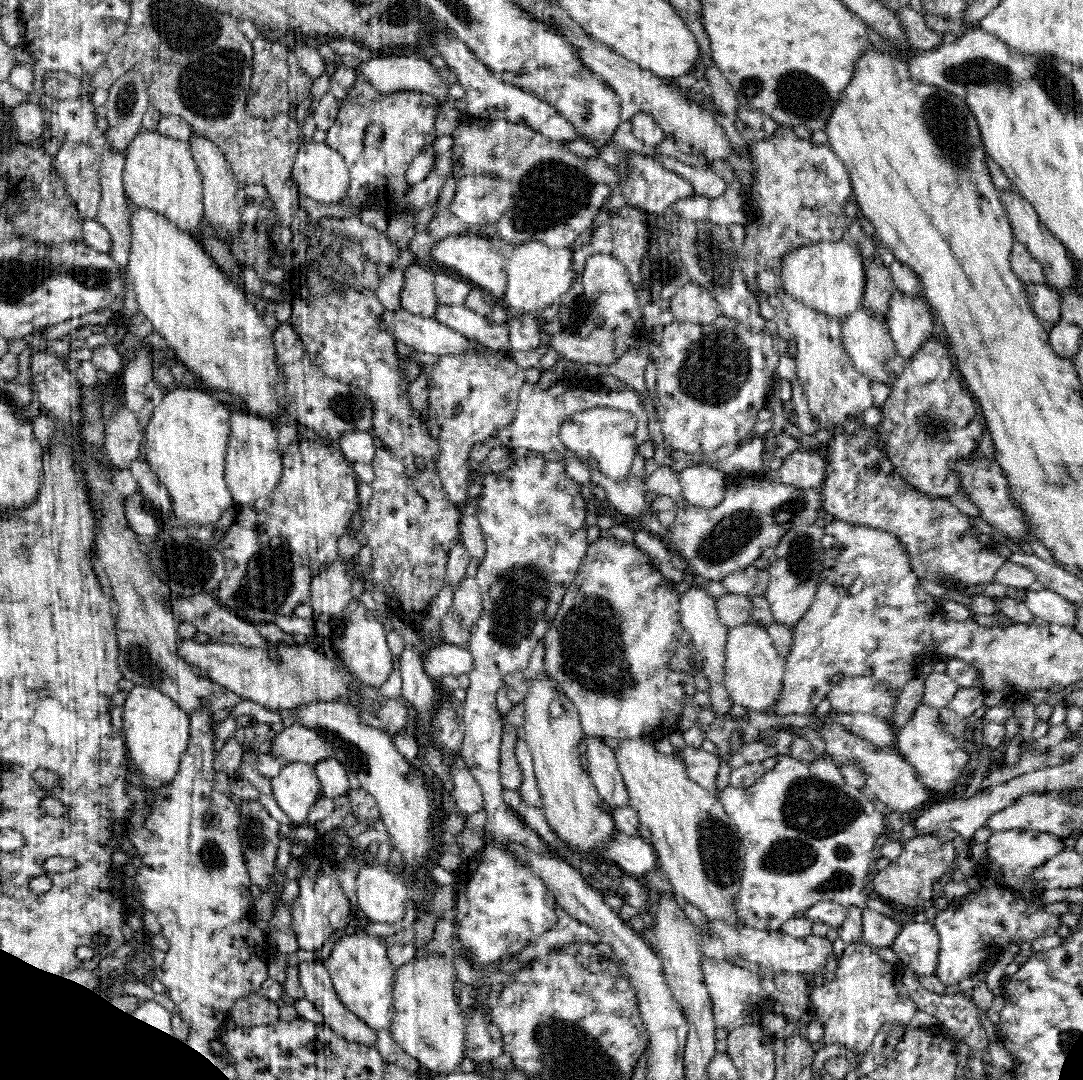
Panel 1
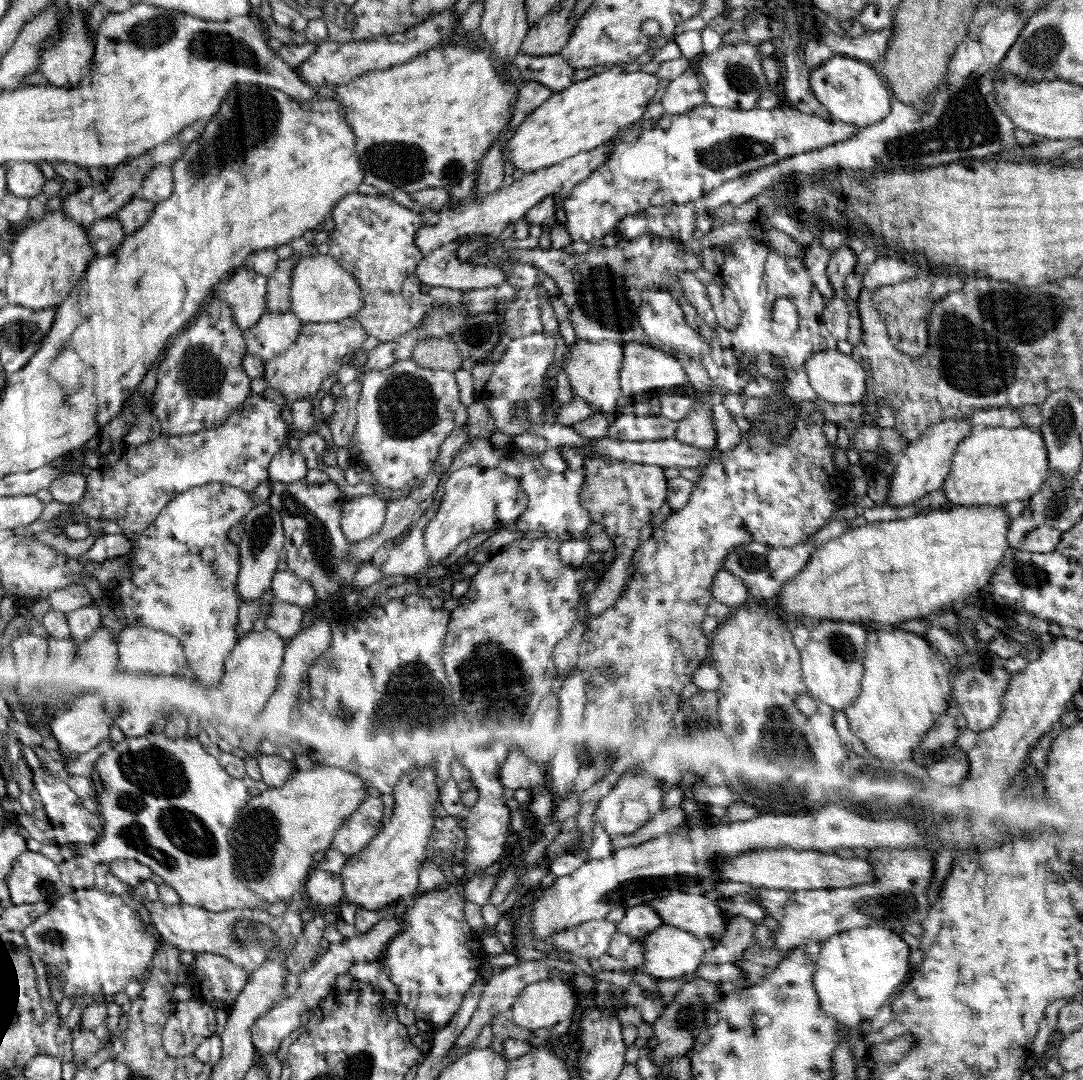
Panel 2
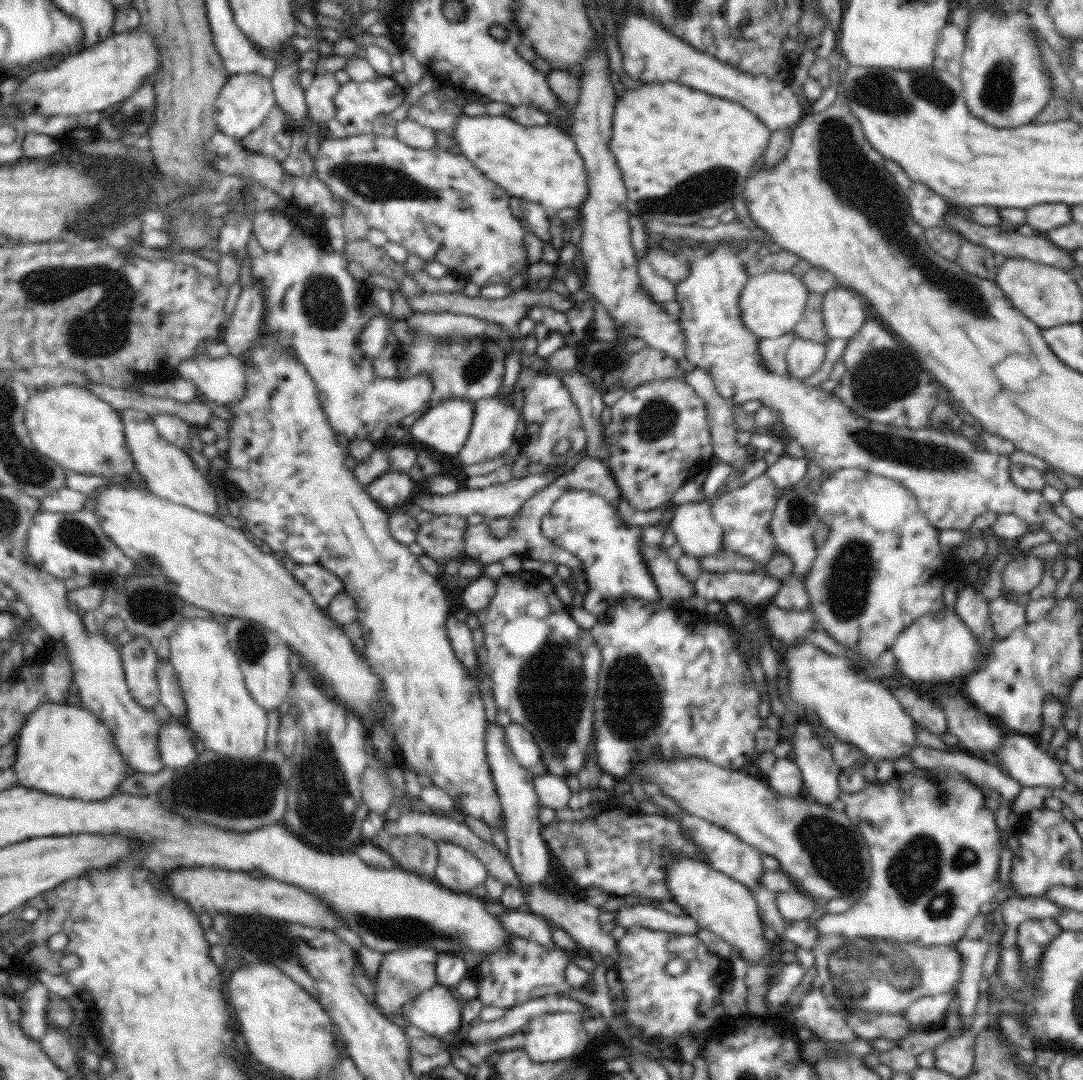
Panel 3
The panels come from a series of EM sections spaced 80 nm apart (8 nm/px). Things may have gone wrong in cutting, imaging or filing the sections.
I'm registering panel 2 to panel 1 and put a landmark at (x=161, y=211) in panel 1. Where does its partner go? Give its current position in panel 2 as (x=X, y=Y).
(x=992, y=492)

